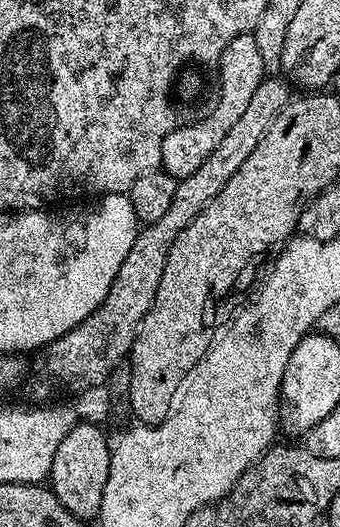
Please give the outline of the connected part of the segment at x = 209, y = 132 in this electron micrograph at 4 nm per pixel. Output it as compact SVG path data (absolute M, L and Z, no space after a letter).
M245 32L232 38L232 42L228 42L228 46L222 52L222 59L217 61L216 68L222 71L218 99L205 118L183 124L182 127L172 130L168 138L164 138L161 171L177 181L188 178L188 174L196 174L196 170L200 170L200 166L212 154L212 150L220 146L224 134L228 134L228 130L232 130L232 126L240 122L244 110L248 110L248 101L252 94L256 94L256 86L260 86L260 82L267 75L268 62L260 58L260 49L256 47L254 35Z

